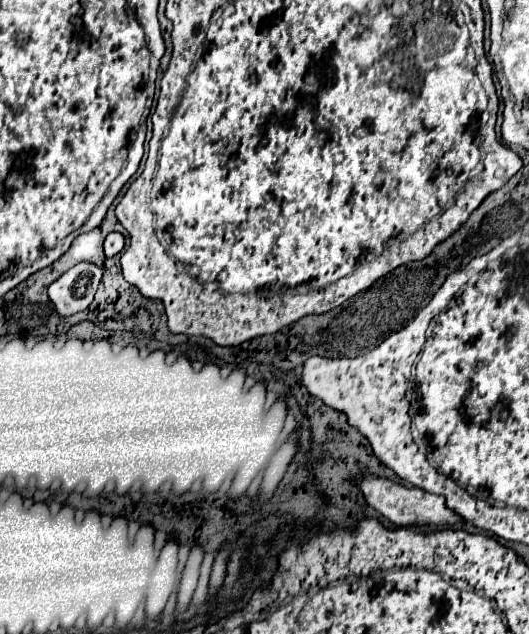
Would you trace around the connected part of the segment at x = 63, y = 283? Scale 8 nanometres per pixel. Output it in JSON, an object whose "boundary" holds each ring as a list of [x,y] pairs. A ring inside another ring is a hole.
{"boundary":[[[83,261],[49,285],[49,299],[61,315],[85,311],[101,283],[103,267]]]}

